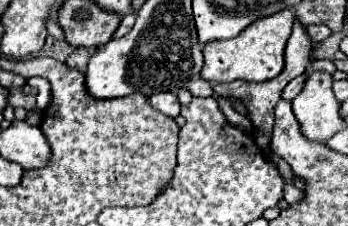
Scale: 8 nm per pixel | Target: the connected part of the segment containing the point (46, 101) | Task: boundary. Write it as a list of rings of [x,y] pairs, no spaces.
[[[30,78],[28,80],[30,86],[34,86],[38,90],[36,96],[36,106],[40,110],[45,110],[51,102],[51,85],[44,78]]]

